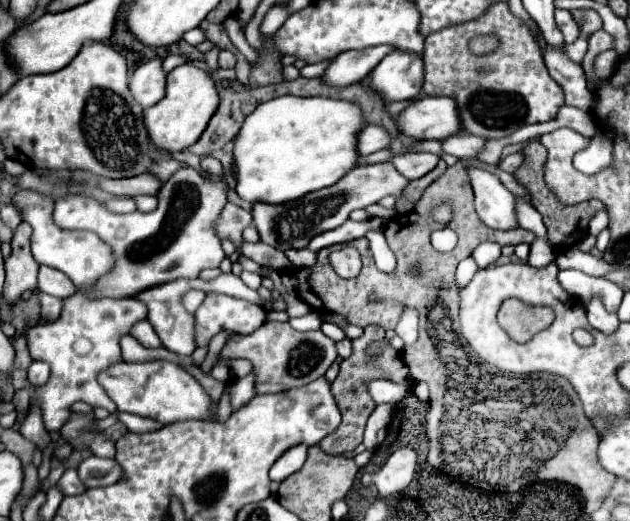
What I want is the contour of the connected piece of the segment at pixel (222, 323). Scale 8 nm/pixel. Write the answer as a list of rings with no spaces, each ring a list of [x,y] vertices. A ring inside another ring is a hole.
[[[209,291],[201,307],[195,311],[197,347],[207,345],[213,335],[231,329],[239,335],[249,335],[265,321],[265,309],[243,299],[227,297]]]

